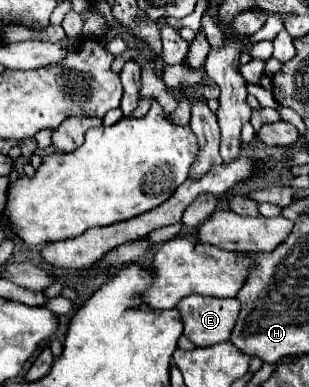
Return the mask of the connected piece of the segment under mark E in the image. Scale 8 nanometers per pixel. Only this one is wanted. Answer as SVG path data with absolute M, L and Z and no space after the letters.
M187 296L177 308L185 324L183 334L195 346L213 346L229 340L239 314L239 302L235 298Z

